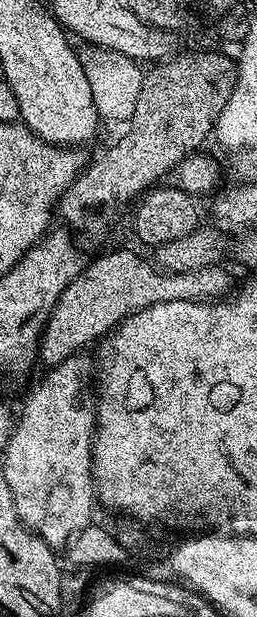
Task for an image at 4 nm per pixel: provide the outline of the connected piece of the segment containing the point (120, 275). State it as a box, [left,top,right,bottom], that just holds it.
[38,250,232,368]

